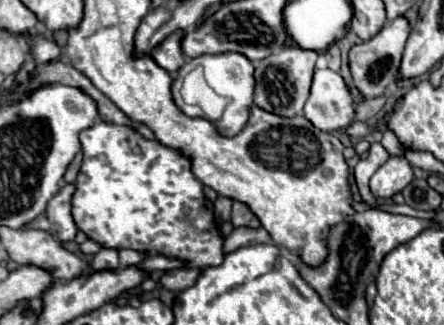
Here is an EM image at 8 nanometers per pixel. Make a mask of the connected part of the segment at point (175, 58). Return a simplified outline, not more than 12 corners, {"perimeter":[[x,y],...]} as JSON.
{"perimeter":[[173,31],[151,51],[169,73],[185,63],[181,49],[185,31]]}

